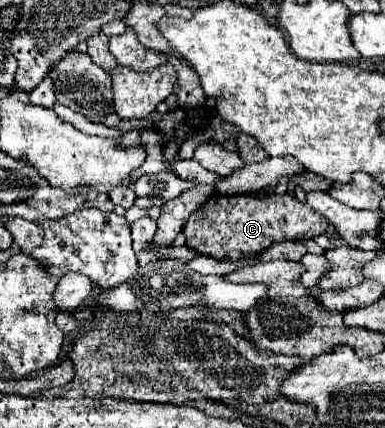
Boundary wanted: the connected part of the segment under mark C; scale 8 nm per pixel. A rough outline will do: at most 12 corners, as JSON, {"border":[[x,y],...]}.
{"border":[[290,193],[212,195],[184,225],[214,259],[306,241],[328,219]]}

